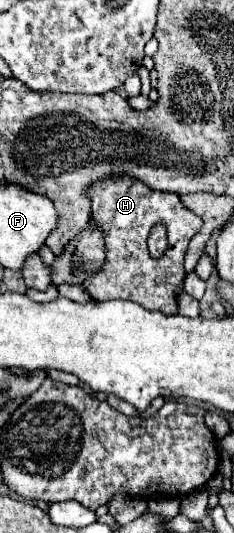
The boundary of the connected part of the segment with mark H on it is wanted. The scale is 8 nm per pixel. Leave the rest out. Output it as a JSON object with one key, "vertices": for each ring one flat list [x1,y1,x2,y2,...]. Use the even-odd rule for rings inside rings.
{"vertices":[[126,177,98,181,88,191,92,199,92,219,106,239,106,265,100,273,84,281,92,299,126,299,144,309,160,311,164,315,178,313,178,293,184,291,184,255,190,239,200,231,202,219,186,209,176,193,152,191,140,181],[162,223,168,233,168,249,162,257,152,257,148,251,150,229]]}

